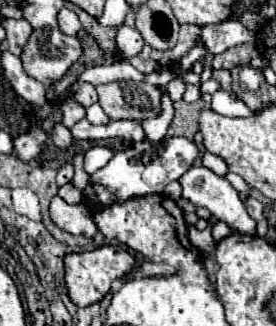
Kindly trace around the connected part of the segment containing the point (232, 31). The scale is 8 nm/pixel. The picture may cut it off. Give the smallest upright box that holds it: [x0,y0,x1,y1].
[202,17,256,55]

